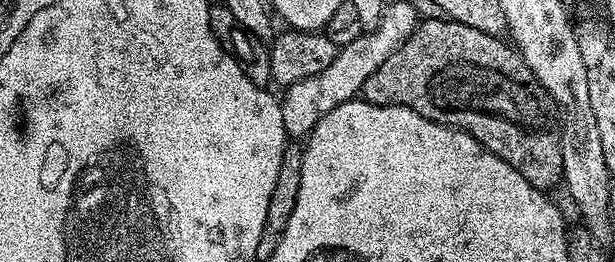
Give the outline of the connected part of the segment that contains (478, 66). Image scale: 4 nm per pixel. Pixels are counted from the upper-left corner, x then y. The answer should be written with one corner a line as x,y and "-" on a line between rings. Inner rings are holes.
449,18
437,19
438,20
423,19
421,23
418,24
411,36
395,50
395,53
392,54
366,82
364,82
360,93
361,99
368,101
369,104
402,104
405,108
416,110
416,114
420,114
424,118
437,120
441,123
449,124
452,128
458,128
462,132
467,132
472,138
476,138
476,142
480,142
488,150
492,150
492,154
504,158
504,162
508,162
508,166
520,170
520,174
524,174
524,178
528,178
528,182
532,186
543,190
551,190
550,188
556,187
557,184
559,187
559,185
563,183
562,134
560,124
556,119
556,112
552,107
550,95
546,93
544,86
540,86
538,81
535,80
532,70
528,70
528,66
524,62
524,58
518,53
517,47
511,46
505,39
489,36
480,30
472,30
472,26
464,26
455,20

